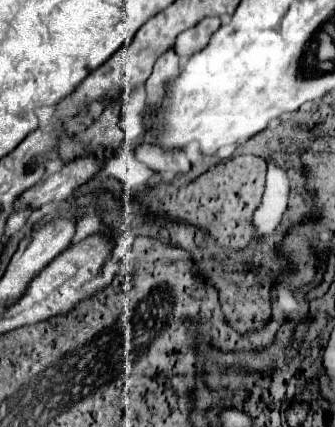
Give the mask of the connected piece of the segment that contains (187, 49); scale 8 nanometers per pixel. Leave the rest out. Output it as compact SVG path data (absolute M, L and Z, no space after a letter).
M207 18L205 22L201 22L201 26L195 26L193 30L179 34L175 44L175 54L179 56L179 60L185 62L191 54L203 50L209 44L213 32L219 28L219 24L219 18Z

